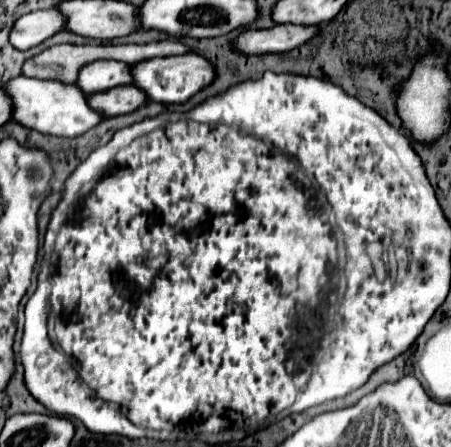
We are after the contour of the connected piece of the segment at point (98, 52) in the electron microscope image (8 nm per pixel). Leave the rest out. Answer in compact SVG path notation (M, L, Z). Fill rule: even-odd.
M164 40L164 42L150 42L150 44L126 44L126 46L94 46L94 44L82 44L82 46L74 46L74 44L58 44L52 48L46 48L44 52L36 54L34 58L26 60L22 66L22 74L28 78L40 78L40 80L50 80L50 78L58 78L58 82L74 82L78 76L78 70L86 64L86 62L94 62L94 60L120 60L126 64L136 64L148 58L156 58L156 56L172 56L172 54L186 54L188 48L180 42L172 42L172 40Z

